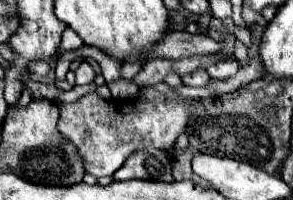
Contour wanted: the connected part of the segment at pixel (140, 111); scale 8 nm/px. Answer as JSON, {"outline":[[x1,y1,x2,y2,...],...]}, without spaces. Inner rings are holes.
{"outline":[[90,93,90,95,84,95,84,97,80,97,76,103,70,103,70,105,62,105,60,107,60,121,58,121,58,131,66,137,66,139,70,139,76,147,78,147,78,153,82,155,82,159,84,159,84,167,86,167,86,173,90,173,90,175,94,175,94,177,104,177,104,175,114,175,122,165,124,165,124,161,128,159,128,155,132,153,132,151,138,151,138,149,144,149,144,147,156,147,156,149,164,149,164,151,168,151,168,149,172,149,174,147,174,143,176,143,176,139,178,139,178,135,180,133,184,133,186,131,186,127,188,127,188,123,190,123,190,119,192,119,192,107,196,107,196,101,170,101,170,99,154,99,154,101,146,101,146,99,136,99,135,100,119,100,124,101,122,105,120,105,120,111,118,112,118,117,113,119,105,119,105,112,107,111,107,106,104,104,100,104,100,101,114,101,115,99,105,100,101,97,98,97,96,93]]}

